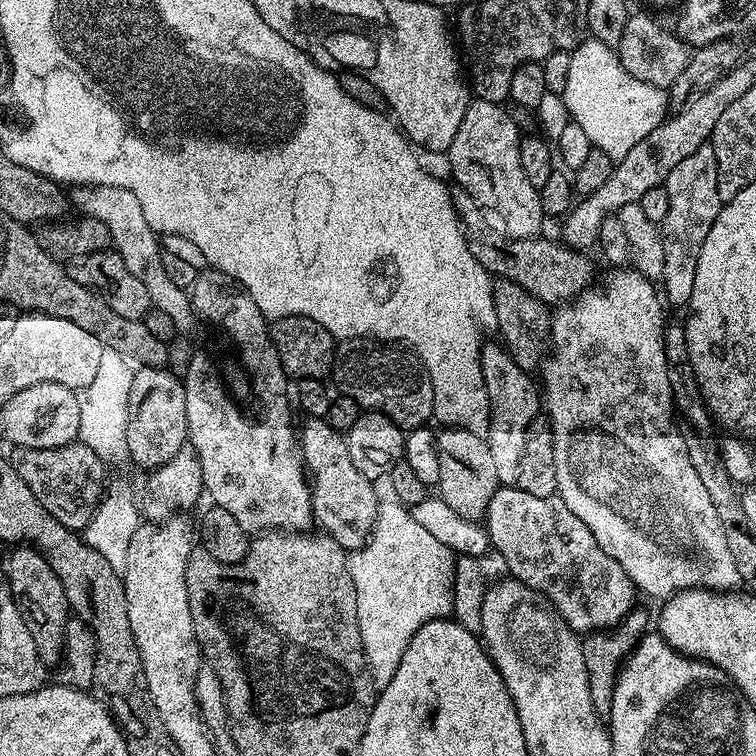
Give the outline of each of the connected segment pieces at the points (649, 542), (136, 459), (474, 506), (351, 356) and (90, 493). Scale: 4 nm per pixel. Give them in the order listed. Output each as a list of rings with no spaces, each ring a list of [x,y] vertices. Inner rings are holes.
[[[617,267],[610,271],[608,277],[601,282],[600,288],[589,287],[587,290],[557,307],[552,312],[552,342],[550,351],[543,361],[544,384],[542,380],[542,408],[552,423],[552,441],[554,442],[554,466],[558,466],[558,486],[556,491],[562,502],[586,522],[590,534],[626,570],[633,584],[641,593],[648,596],[667,598],[680,592],[683,588],[710,588],[713,590],[736,590],[741,587],[738,566],[734,566],[734,558],[726,547],[726,534],[722,534],[722,522],[718,518],[718,510],[714,502],[710,502],[710,494],[706,494],[706,486],[702,486],[702,478],[698,478],[690,458],[686,454],[685,433],[680,432],[677,417],[674,415],[672,387],[668,377],[668,363],[664,349],[665,301],[653,281],[644,277],[631,267]]]
[[[167,367],[137,368],[130,382],[130,406],[126,426],[128,460],[143,470],[151,470],[170,462],[178,450],[188,443],[186,390],[183,379]]]
[[[444,426],[436,432],[438,450],[438,496],[462,518],[483,521],[488,514],[490,498],[494,498],[497,488],[501,487],[498,474],[494,471],[494,461],[490,455],[490,446],[484,436],[470,434],[462,430]]]
[[[367,338],[341,340],[332,363],[330,380],[340,387],[339,395],[354,398],[361,409],[389,416],[399,428],[423,428],[433,419],[434,386],[430,374],[419,356],[407,347]]]
[[[79,442],[57,448],[22,448],[15,454],[17,456],[11,457],[12,465],[46,511],[58,518],[62,526],[73,530],[87,528],[106,492],[105,461],[98,454],[94,454],[90,446]]]

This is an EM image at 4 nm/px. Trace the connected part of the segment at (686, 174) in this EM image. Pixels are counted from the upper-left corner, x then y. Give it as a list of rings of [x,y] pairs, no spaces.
[[[711,143],[698,146],[698,150],[690,154],[690,158],[678,162],[678,166],[670,170],[668,180],[662,186],[670,198],[670,210],[666,210],[666,218],[660,225],[664,254],[662,292],[669,305],[684,306],[694,290],[694,273],[698,271],[698,254],[702,254],[702,242],[706,242],[706,234],[710,234],[710,226],[714,226],[714,218],[718,218],[722,207],[718,194],[716,159]]]

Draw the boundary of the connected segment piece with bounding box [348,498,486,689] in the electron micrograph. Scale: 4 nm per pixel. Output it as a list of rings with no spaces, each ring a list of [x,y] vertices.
[[[395,498],[385,499],[380,506],[380,517],[376,519],[376,525],[372,531],[372,538],[368,543],[355,552],[348,553],[348,565],[350,566],[350,578],[354,578],[354,586],[356,587],[356,597],[358,598],[358,630],[362,634],[362,650],[368,659],[368,669],[374,673],[374,679],[377,689],[385,688],[390,682],[390,678],[394,678],[394,670],[398,670],[398,662],[402,662],[402,654],[406,654],[406,646],[410,646],[410,638],[414,638],[414,634],[418,634],[418,630],[426,622],[431,620],[443,620],[451,617],[459,622],[464,629],[471,632],[479,633],[481,628],[481,612],[482,598],[484,597],[484,589],[486,587],[486,579],[480,566],[481,561],[475,556],[456,557],[446,546],[442,546],[442,542],[438,542],[438,538],[434,538],[419,523],[414,522],[411,511],[405,505],[401,504]]]

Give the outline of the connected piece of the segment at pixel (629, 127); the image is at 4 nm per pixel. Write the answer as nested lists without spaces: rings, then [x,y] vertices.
[[[591,38],[581,40],[570,53],[570,75],[562,97],[571,123],[582,126],[592,147],[605,152],[613,162],[623,160],[637,142],[665,120],[670,110],[670,96],[665,89],[638,82],[620,65],[613,48]]]

